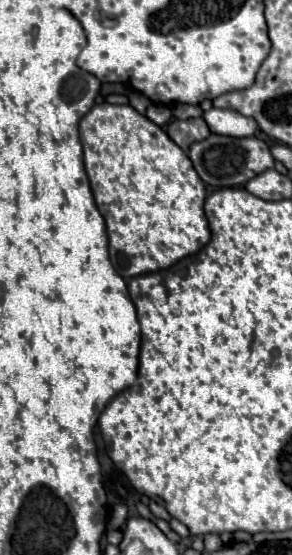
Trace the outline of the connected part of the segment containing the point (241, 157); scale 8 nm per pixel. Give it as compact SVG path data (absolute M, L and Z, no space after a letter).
M210 134L206 142L194 142L194 146L190 146L188 158L192 160L198 176L214 188L244 186L250 178L258 176L260 172L268 168L274 168L274 158L270 154L268 144L254 136L252 138L230 138L230 136Z

